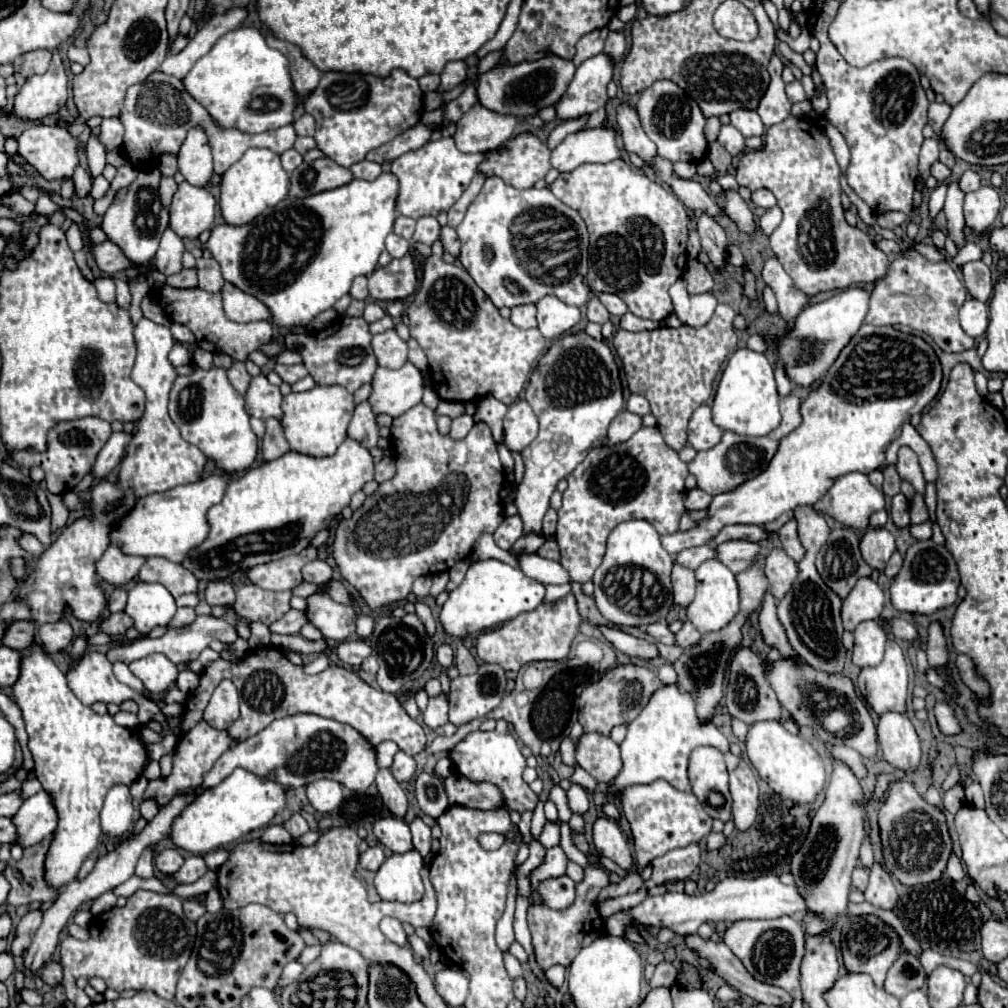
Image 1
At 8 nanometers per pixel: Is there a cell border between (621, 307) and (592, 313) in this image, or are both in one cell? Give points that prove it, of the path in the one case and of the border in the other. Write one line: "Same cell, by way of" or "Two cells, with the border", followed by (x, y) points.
Two cells, with the border (598, 295), (601, 304), (603, 304), (603, 306), (605, 306), (605, 308), (607, 308), (607, 310), (612, 314), (613, 319)

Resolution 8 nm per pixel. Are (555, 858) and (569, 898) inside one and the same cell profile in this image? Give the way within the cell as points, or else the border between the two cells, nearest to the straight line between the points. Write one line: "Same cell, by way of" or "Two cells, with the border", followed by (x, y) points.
Two cells, with the border (542, 903), (542, 897), (538, 893), (539, 886), (542, 885), (543, 882), (550, 881), (551, 878), (560, 878), (566, 875)

